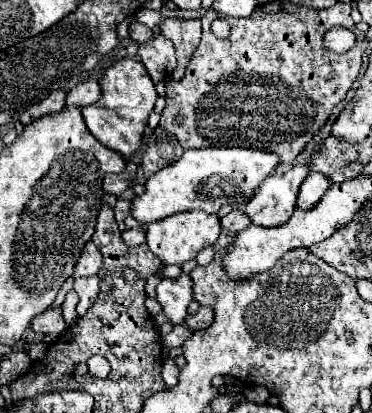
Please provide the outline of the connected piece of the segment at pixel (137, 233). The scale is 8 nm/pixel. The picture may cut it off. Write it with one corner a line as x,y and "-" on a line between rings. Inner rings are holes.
129,228
129,230
123,232
123,240
125,240
125,244
129,244
129,246
143,244
143,242
145,242
145,230
143,230
143,228

